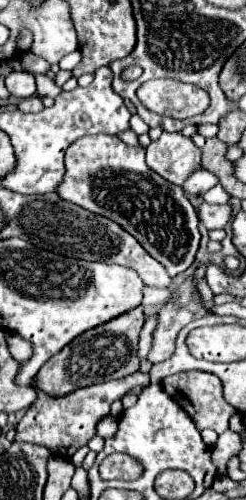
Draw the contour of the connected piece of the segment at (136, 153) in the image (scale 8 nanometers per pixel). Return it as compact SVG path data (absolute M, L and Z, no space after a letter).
M83 135L75 143L69 145L65 155L67 175L57 189L59 197L77 203L79 207L85 207L87 211L93 211L97 215L103 215L117 225L121 225L127 233L131 233L145 251L151 253L161 265L165 265L167 273L171 277L183 273L195 259L195 253L199 249L199 229L197 229L197 213L189 199L183 193L183 187L171 185L167 179L151 171L145 163L145 149L143 147L129 147L125 145L117 135Z

